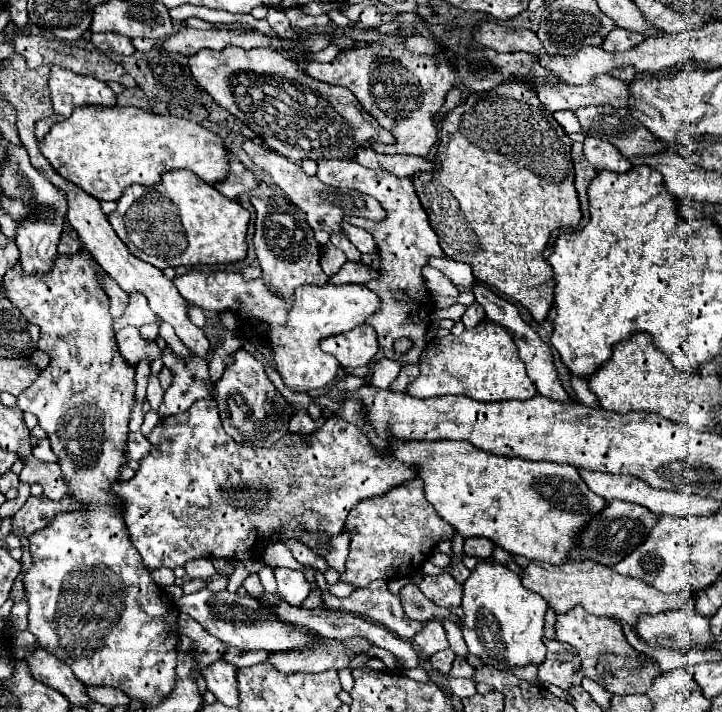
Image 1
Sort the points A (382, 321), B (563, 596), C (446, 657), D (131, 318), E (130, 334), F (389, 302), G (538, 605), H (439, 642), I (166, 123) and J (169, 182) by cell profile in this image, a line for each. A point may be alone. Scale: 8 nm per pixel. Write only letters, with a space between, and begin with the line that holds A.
A F
B
C
D
E
G
H
I
J

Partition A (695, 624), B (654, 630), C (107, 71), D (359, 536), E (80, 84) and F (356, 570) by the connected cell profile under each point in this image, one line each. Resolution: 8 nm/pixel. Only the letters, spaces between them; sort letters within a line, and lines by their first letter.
A B
C
D F
E

